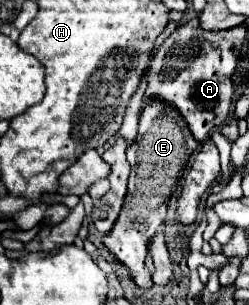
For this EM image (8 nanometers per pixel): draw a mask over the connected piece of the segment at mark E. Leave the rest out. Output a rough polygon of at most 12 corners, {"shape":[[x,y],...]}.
{"shape":[[163,101],[139,117],[123,209],[101,243],[151,289],[147,245],[197,141]]}

